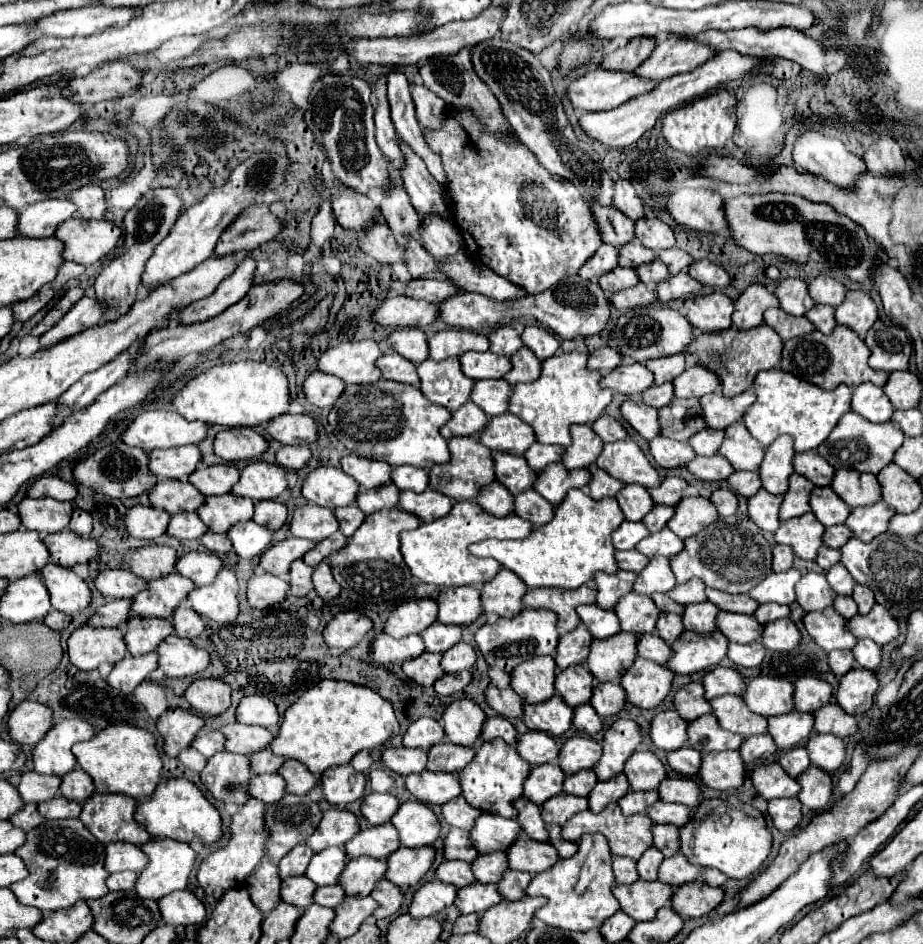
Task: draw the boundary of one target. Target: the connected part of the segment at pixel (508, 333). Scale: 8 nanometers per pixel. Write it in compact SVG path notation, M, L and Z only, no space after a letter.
M510 325L498 327L496 331L492 331L488 335L488 339L490 339L490 351L498 353L498 355L506 355L506 357L514 355L520 347L524 347L520 333Z

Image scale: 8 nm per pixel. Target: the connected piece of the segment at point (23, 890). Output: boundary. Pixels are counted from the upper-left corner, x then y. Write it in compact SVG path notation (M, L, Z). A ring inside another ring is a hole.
M80 819L46 821L40 829L32 829L32 833L28 833L26 845L22 845L16 855L20 855L30 869L30 875L22 883L10 885L22 905L30 905L40 911L60 911L72 907L80 899L100 899L110 891L106 887L110 873L104 869L104 843L96 841Z

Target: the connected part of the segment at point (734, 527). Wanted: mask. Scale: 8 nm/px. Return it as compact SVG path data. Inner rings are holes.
M738 515L738 523L726 523L720 519L698 535L688 537L684 543L684 551L670 559L678 583L698 577L712 589L726 593L748 593L772 573L770 535L760 531L754 521L748 521L748 517L742 519L742 515Z

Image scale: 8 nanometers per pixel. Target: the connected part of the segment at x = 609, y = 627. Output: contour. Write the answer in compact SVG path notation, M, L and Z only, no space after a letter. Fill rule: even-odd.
M580 605L580 609L576 609L576 613L580 613L582 623L588 625L588 629L592 631L592 635L596 639L606 639L606 637L612 637L622 631L616 613L606 611L600 605Z

